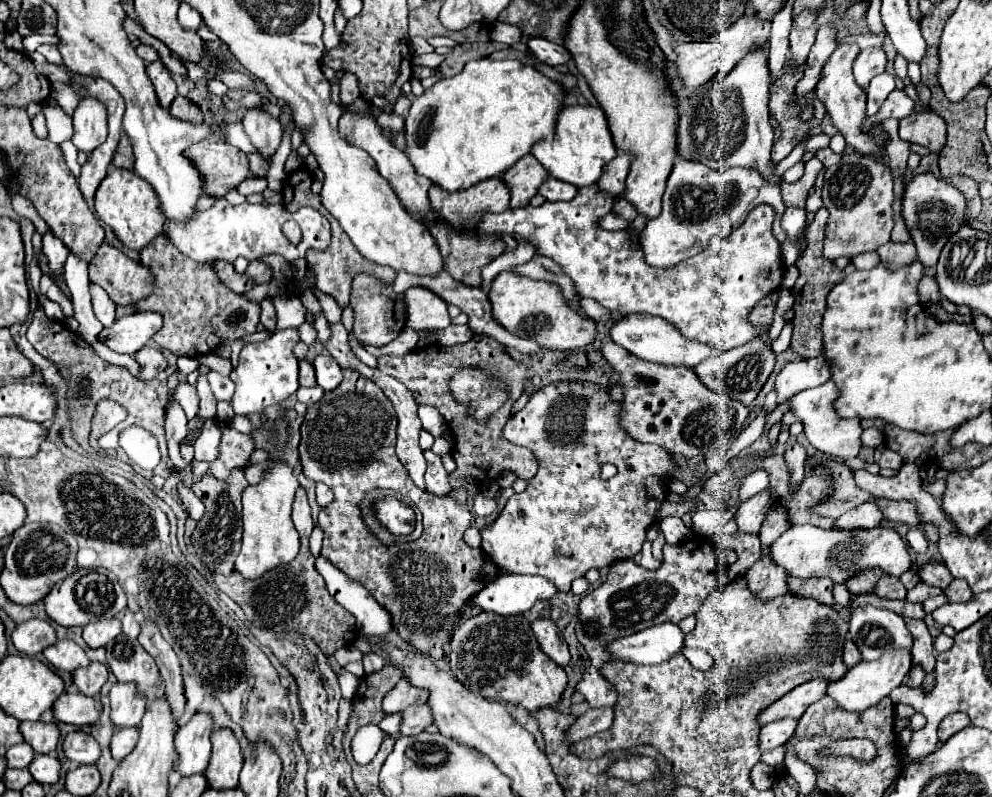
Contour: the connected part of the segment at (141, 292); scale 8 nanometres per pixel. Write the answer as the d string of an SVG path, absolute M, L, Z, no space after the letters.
M108 243L100 245L100 251L90 261L88 271L90 271L90 281L98 283L116 305L134 305L138 299L144 299L146 295L150 295L150 287L154 285L154 275L150 275L150 271L146 271L146 267L142 267L140 261L130 259L120 249Z

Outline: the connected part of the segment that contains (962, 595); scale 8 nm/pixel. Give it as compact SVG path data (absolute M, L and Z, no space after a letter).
M954 579L944 593L954 603L964 603L964 601L968 601L972 597L972 591L970 591L970 587L968 587L968 583L964 579Z

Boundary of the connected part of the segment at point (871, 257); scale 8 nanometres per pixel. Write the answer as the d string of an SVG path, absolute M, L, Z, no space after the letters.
M862 253L862 255L856 255L852 259L852 263L856 265L856 269L872 269L874 263L878 263L878 255L876 253Z

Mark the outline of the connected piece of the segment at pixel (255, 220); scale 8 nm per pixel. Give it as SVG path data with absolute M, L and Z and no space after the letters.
M218 199L208 211L200 211L194 219L186 225L170 223L166 235L172 243L194 261L210 261L210 259L224 259L234 263L236 257L246 257L248 261L256 261L264 255L282 255L288 261L304 257L304 245L292 245L284 239L282 225L292 219L292 215L284 209L284 205L230 205L226 199Z

